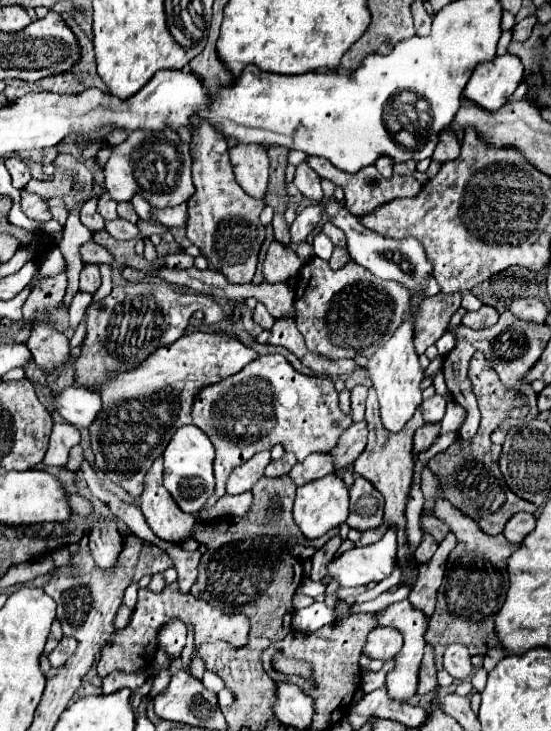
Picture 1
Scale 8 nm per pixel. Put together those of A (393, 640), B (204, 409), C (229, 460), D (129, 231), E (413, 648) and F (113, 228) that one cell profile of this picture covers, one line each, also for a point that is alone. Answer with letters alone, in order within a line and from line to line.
A
B C
D F
E

